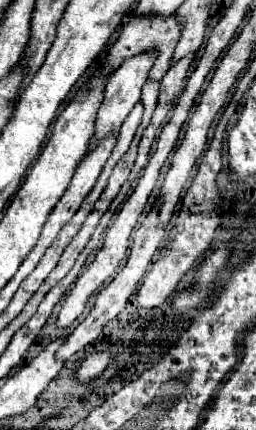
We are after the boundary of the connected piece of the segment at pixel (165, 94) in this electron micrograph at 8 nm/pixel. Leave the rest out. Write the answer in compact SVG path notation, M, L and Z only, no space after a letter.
M194 54L182 58L178 64L174 64L166 76L160 80L160 94L158 94L158 106L156 106L156 112L152 116L152 126L148 128L150 132L156 128L160 128L168 114L170 114L170 108L172 108L172 102L176 102L176 96L184 90L184 84L186 84L186 74L188 74L188 68L190 68L190 62L192 62Z

